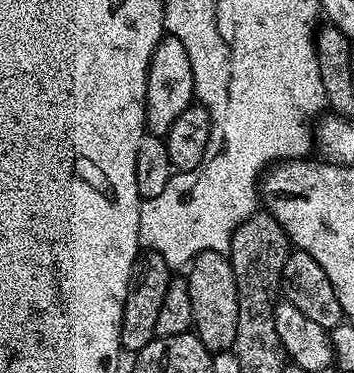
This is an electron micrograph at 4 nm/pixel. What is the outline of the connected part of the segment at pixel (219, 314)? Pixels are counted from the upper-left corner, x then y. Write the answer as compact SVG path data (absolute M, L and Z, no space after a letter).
M203 250L192 259L187 270L186 281L190 292L192 325L196 337L202 340L202 344L210 352L231 351L236 345L236 333L238 332L238 292L236 291L236 281L234 280L231 261L221 251Z

